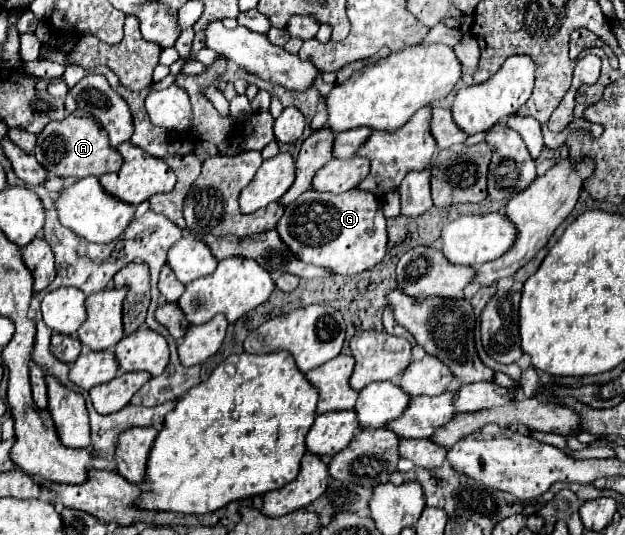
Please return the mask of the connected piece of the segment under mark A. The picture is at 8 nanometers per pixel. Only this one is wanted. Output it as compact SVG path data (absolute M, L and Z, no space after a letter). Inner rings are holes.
M72 112L60 122L50 122L38 134L34 146L36 160L54 176L60 178L84 178L84 176L102 176L108 172L116 172L122 166L120 154L110 148L108 136L100 128L100 124L86 114Z

